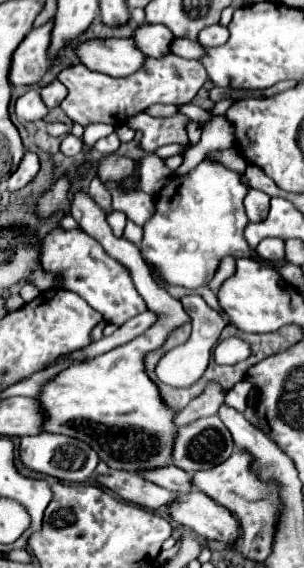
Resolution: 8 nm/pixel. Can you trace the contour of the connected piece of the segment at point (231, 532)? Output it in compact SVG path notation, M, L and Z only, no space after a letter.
M192 490L179 496L167 506L166 512L170 514L172 520L192 528L206 540L222 540L226 544L234 544L238 536L236 518L204 492Z

